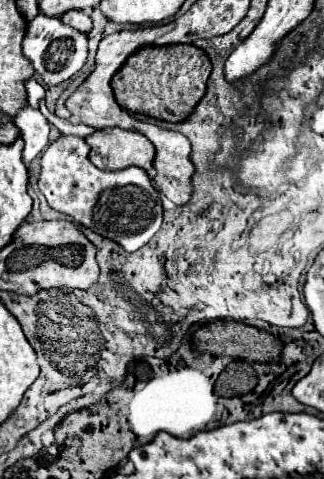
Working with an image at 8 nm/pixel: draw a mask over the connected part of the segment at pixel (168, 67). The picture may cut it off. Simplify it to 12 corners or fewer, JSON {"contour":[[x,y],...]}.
{"contour":[[195,45],[145,47],[115,73],[117,103],[181,123],[211,61]]}

